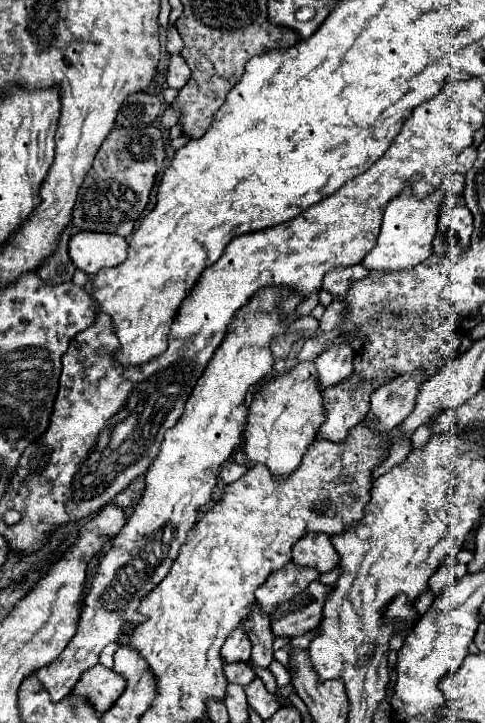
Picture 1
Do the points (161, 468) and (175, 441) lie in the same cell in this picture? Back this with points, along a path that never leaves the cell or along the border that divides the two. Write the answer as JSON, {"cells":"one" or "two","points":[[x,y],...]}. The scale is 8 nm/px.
{"cells":"one","points":[[171,455]]}

